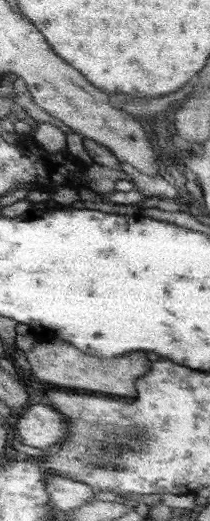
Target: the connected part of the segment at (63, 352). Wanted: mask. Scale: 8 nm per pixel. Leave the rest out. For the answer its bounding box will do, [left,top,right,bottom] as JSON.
[25,339,152,397]

